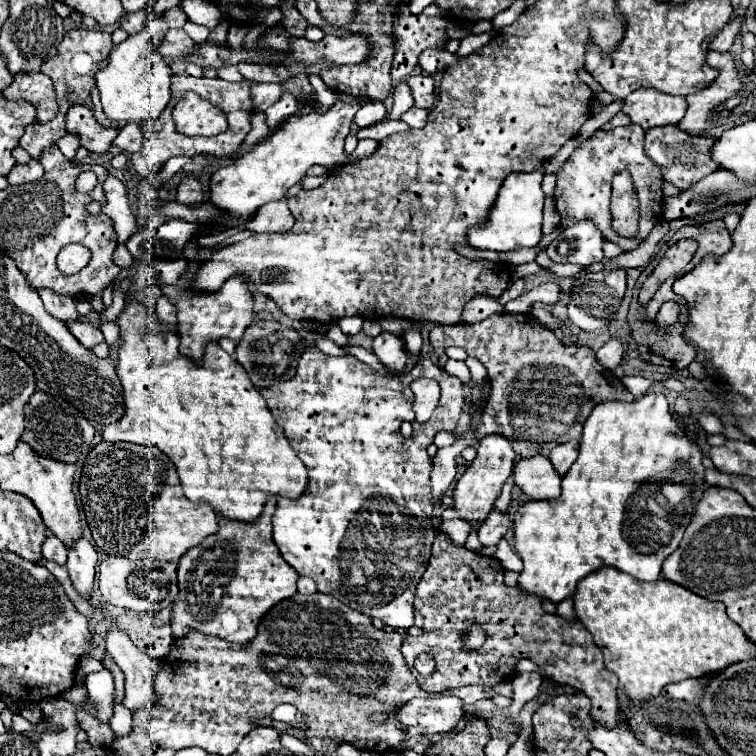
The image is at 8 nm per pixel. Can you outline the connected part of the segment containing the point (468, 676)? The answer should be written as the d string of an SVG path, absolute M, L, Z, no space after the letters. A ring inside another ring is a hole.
M437 533L427 571L421 577L415 595L415 611L419 611L425 621L423 635L405 637L401 647L409 667L421 651L435 657L435 673L425 681L417 675L417 681L427 689L427 693L441 693L463 685L507 681L509 675L515 673L515 663L521 657L527 657L557 683L583 691L591 699L593 719L603 725L615 725L619 711L615 693L617 677L605 669L603 655L593 643L591 633L577 619L567 621L559 615L545 613L539 597L505 587L503 573L505 571L497 559L479 557L479 553L455 545L447 533ZM473 621L485 625L487 641L477 651L463 651L461 631Z

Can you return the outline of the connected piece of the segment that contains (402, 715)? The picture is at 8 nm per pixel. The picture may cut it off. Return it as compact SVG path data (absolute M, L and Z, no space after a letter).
M425 697L425 699L411 699L399 711L399 721L407 727L409 737L415 735L433 735L433 733L449 733L455 731L457 723L465 717L463 701L459 697Z

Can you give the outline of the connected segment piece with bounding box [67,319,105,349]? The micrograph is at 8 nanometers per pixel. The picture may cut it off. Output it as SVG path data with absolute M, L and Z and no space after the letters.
M77 319L77 321L71 321L67 325L69 325L71 333L75 333L75 337L79 339L79 343L85 345L87 349L93 349L95 345L99 345L99 343L105 341L101 329L99 327L93 327L89 321L79 321Z

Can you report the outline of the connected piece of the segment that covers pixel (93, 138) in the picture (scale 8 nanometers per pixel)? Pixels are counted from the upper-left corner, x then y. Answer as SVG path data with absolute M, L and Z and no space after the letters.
M73 105L67 111L67 131L79 135L81 147L91 153L105 153L111 147L111 141L119 135L117 127L101 125L93 111L85 105Z

